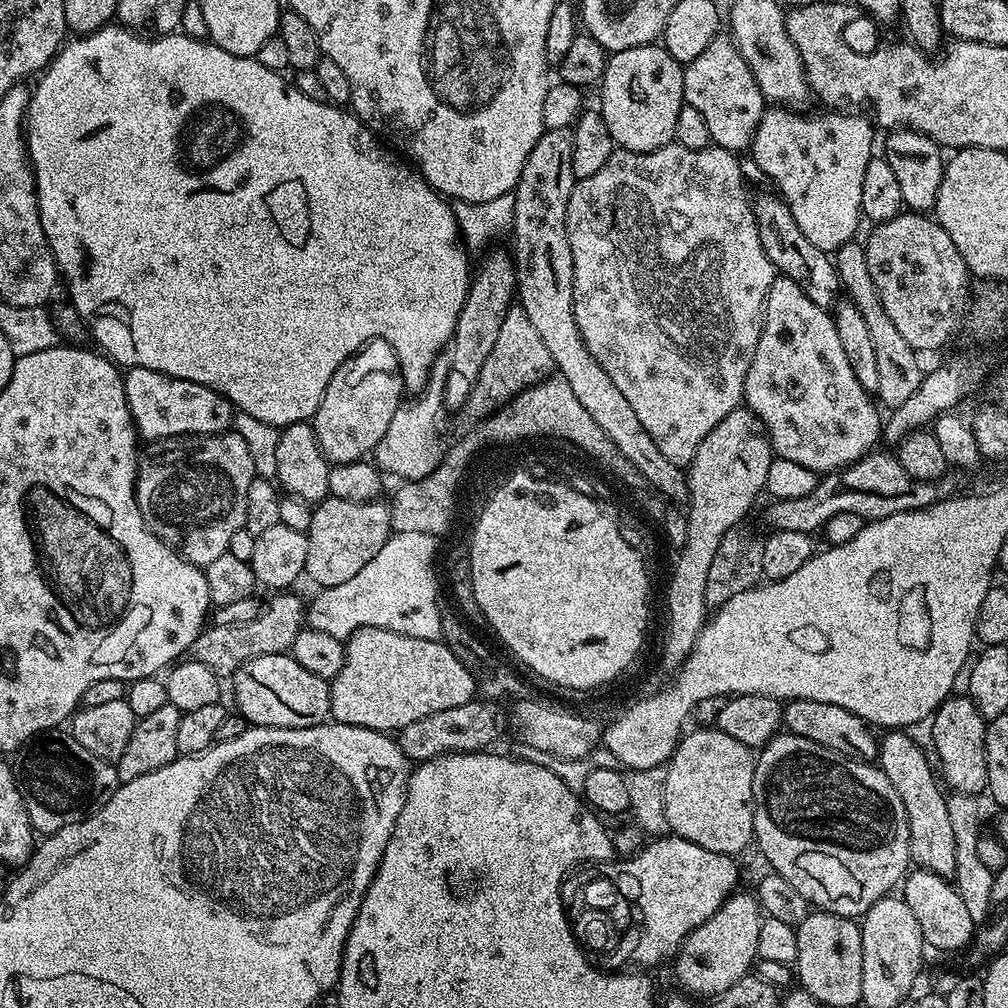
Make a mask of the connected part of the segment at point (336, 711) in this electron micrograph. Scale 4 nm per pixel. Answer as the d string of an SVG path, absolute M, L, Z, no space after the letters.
M362 627L347 638L342 670L338 670L330 682L330 716L337 724L392 734L410 722L418 722L418 718L438 714L438 710L450 710L450 706L470 703L477 695L476 690L478 692L477 679L471 676L444 642L424 641L422 638L392 633L388 629Z

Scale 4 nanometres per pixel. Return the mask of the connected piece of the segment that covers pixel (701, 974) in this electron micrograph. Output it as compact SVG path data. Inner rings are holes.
M740 895L729 896L728 901L714 915L706 918L702 926L694 929L680 943L674 963L676 976L685 988L681 988L685 993L696 998L715 998L753 971L758 960L758 926L762 913L759 903L751 895Z

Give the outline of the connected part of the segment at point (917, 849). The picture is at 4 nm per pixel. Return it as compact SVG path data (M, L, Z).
M892 730L885 736L888 737L885 740L881 739L878 744L878 767L884 771L886 778L890 778L894 790L898 790L898 798L902 798L902 806L906 806L908 829L910 830L911 863L917 869L933 872L944 880L951 881L956 874L954 833L953 827L950 826L947 809L948 796L934 771L933 761L930 759L929 753L920 748L917 743L912 742L904 730Z

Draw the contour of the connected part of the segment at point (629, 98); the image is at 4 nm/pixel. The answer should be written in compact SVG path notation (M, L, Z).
M659 43L633 44L621 52L613 52L607 57L604 77L598 85L600 104L598 110L610 130L613 145L625 152L653 152L673 143L676 123L680 120L680 108L684 103L684 69L676 59Z

